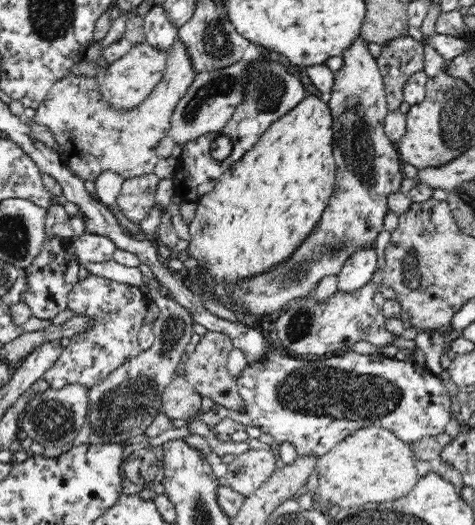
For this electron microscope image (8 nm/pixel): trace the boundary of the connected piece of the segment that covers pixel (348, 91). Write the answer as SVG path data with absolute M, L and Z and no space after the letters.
M359 36L352 46L344 50L342 66L333 74L333 86L327 105L333 117L333 146L332 153L337 167L334 184L336 189L329 204L323 211L321 220L312 233L297 247L294 254L284 263L243 281L231 295L231 300L247 314L269 314L283 311L287 304L295 298L305 298L312 292L317 282L327 274L338 274L343 262L361 246L374 244L377 234L383 230L383 216L387 212L387 194L399 191L404 176L402 174L402 160L396 149L396 144L385 135L383 122L390 111L386 103L386 92L382 74L379 73L376 58L369 53L369 43Z

